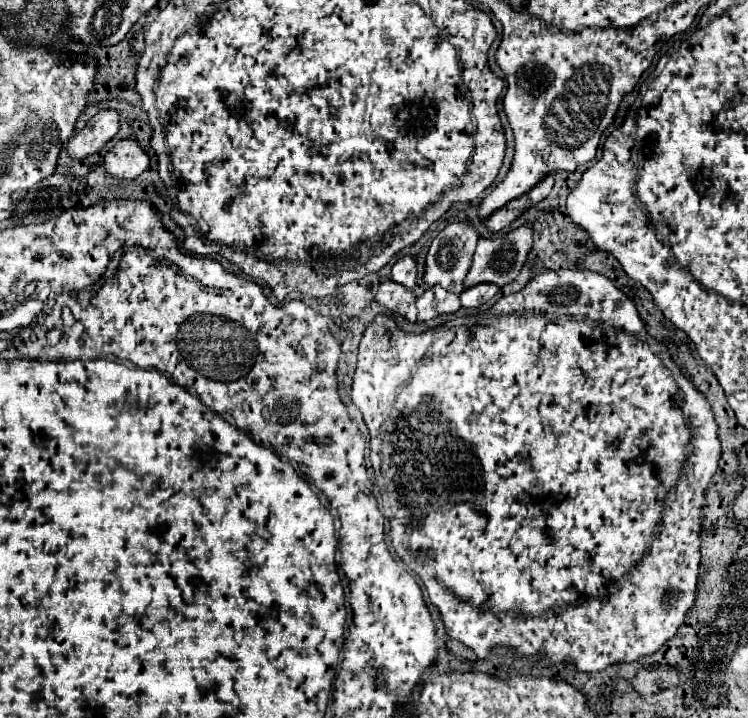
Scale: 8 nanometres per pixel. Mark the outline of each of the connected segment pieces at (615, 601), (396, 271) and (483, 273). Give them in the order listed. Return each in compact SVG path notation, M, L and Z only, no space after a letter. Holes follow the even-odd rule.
M544 271L544 273L536 275L534 279L530 279L528 285L526 285L522 291L502 297L502 299L492 307L492 315L500 315L500 317L490 319L488 325L470 325L470 327L460 325L460 327L456 327L456 325L448 325L448 323L446 323L446 325L442 325L442 327L436 327L436 329L430 329L430 331L418 333L418 335L414 335L414 333L404 333L404 331L400 331L400 329L396 329L396 327L394 327L394 321L392 321L390 317L382 317L382 315L380 315L380 317L376 317L376 321L366 329L366 333L364 333L364 337L362 337L360 351L358 351L358 369L356 369L354 385L352 385L352 405L348 406L348 414L358 425L360 432L363 433L366 440L364 463L366 463L366 470L370 481L372 481L372 494L376 497L377 507L382 511L382 515L384 515L384 519L386 519L386 523L384 523L384 527L386 527L384 539L389 539L384 540L386 541L386 547L388 547L392 558L396 561L403 562L406 569L410 571L410 575L414 577L414 581L418 583L422 591L425 603L436 605L435 607L440 609L442 621L444 621L444 627L446 627L446 633L448 633L452 639L458 639L458 641L462 641L464 645L468 645L470 649L474 649L474 653L476 653L480 659L486 659L490 647L494 647L494 645L510 645L510 647L514 647L520 655L526 655L526 657L532 657L534 653L544 651L546 659L544 659L542 667L552 665L552 663L560 663L560 661L572 661L572 663L576 663L578 671L602 671L602 669L606 669L606 667L612 665L612 663L636 661L636 659L642 657L642 655L652 655L652 653L658 651L668 639L674 637L676 629L682 625L682 621L684 621L684 617L686 617L686 611L692 607L694 595L696 595L696 579L698 579L698 569L700 569L700 541L702 541L702 533L700 533L700 529L702 529L702 517L700 517L700 511L702 511L702 507L704 507L704 491L706 491L706 487L708 487L712 475L716 473L718 461L720 461L718 425L716 425L716 421L714 421L712 407L708 405L708 401L704 399L704 395L700 395L700 393L694 389L694 385L692 385L686 377L682 377L680 367L672 367L670 371L668 371L668 367L664 369L664 365L660 363L658 355L654 355L652 351L656 351L656 353L668 353L666 347L664 347L664 345L656 345L656 343L650 339L650 335L648 335L646 329L644 329L642 319L638 317L636 305L634 305L620 289L616 289L614 283L612 283L608 277L604 277L604 275L600 275L600 273L592 273L592 271ZM560 315L568 315L568 317L576 317L576 319L586 319L586 321L590 321L592 325L588 325L586 321L562 319ZM680 391L684 393L684 401L688 401L688 403L694 407L698 419L692 417L692 413L682 413L684 401L682 401L682 393L680 393ZM688 441L690 441L690 445L692 445L692 451L688 451L688 463L684 463L684 461L686 461L684 449L688 447ZM662 501L664 501L664 525L660 525ZM616 577L622 577L622 579L616 581L616 589L612 589L612 593L608 593L608 587L614 583ZM518 613L528 613L528 615L540 615L540 613L542 613L542 615L540 615L540 617L524 617L524 619L522 619L522 615L518 615Z
M402 257L400 261L394 263L390 279L412 289L416 285L416 261L412 257Z
M524 225L496 239L478 239L472 267L468 275L464 277L464 289L470 289L472 285L480 285L480 283L492 283L492 285L504 287L506 283L516 279L516 275L520 273L530 247L532 247L532 227L530 225Z

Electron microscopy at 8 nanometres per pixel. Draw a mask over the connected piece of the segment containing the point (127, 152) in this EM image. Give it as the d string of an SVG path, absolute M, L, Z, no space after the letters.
M134 139L118 141L106 155L104 155L104 169L108 175L116 179L136 179L144 173L150 165L148 155Z

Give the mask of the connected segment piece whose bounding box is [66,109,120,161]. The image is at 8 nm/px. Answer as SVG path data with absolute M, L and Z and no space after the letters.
M100 111L96 113L90 123L88 129L78 131L74 137L70 137L66 153L72 159L86 159L94 153L98 153L120 129L120 121L118 121L118 113L116 111Z

